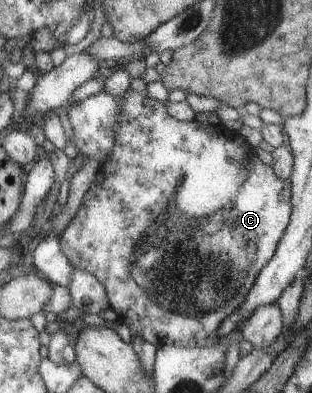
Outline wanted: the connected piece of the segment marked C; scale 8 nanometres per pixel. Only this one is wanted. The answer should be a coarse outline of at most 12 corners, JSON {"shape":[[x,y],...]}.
{"shape":[[129,81],[58,238],[154,347],[210,347],[288,225],[237,131]]}

